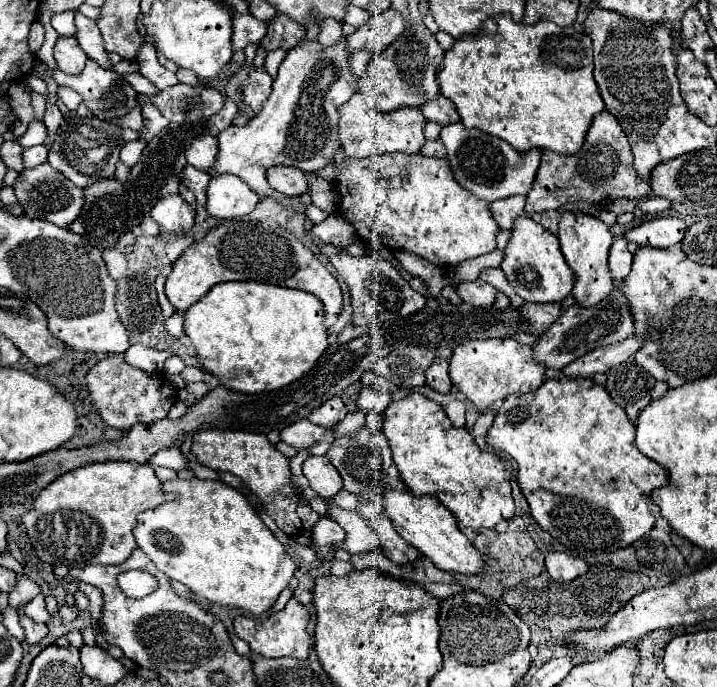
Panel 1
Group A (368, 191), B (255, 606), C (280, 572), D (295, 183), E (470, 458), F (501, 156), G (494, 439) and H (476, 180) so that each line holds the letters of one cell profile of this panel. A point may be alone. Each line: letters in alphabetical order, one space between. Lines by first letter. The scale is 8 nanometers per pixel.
A
B C
D
E
F H
G

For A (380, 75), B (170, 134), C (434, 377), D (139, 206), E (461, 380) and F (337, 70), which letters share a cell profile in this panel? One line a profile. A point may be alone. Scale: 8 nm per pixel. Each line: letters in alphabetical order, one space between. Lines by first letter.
A
B D
C
E
F

